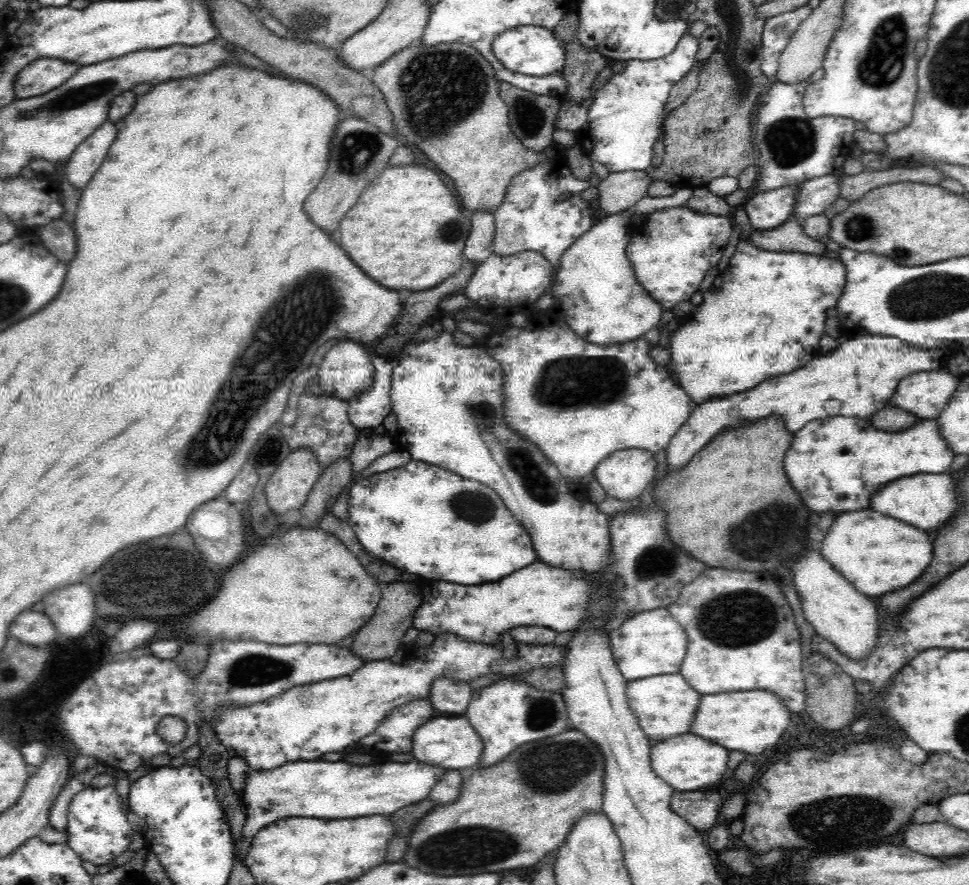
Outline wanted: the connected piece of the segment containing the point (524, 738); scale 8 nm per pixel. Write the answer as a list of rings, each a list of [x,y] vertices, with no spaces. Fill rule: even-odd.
[[[518,678],[500,680],[482,692],[474,692],[466,710],[466,718],[474,726],[474,732],[478,734],[480,742],[484,744],[478,770],[488,770],[498,766],[508,756],[512,756],[516,748],[524,744],[546,740],[550,736],[558,736],[560,732],[570,730],[568,726],[570,718],[564,696],[560,692],[532,688],[528,682]]]

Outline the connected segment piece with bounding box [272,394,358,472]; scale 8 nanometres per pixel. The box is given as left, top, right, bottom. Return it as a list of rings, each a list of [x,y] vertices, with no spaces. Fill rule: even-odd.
[[[304,394],[304,396],[300,396],[298,416],[296,416],[294,426],[286,426],[280,420],[276,424],[272,424],[272,426],[282,430],[282,434],[284,434],[284,438],[286,438],[292,452],[296,448],[310,448],[316,454],[318,464],[320,464],[320,468],[324,472],[332,462],[352,456],[352,448],[354,448],[354,442],[356,442],[358,428],[350,422],[348,406],[350,406],[350,402],[330,398],[326,394],[320,396],[320,398],[314,398],[314,394]]]

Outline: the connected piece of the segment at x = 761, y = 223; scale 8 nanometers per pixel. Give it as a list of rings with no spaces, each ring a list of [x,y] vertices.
[[[790,184],[750,198],[744,204],[744,212],[748,214],[750,224],[756,230],[774,230],[786,224],[794,214],[794,196],[798,194],[798,190],[800,184]]]

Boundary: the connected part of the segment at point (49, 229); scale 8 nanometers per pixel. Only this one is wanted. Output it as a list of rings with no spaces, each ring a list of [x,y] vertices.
[[[54,218],[50,224],[46,226],[38,226],[34,228],[34,232],[40,242],[44,244],[44,248],[48,248],[50,254],[58,256],[64,262],[74,260],[76,256],[76,234],[74,234],[74,226],[64,222],[62,218]]]

